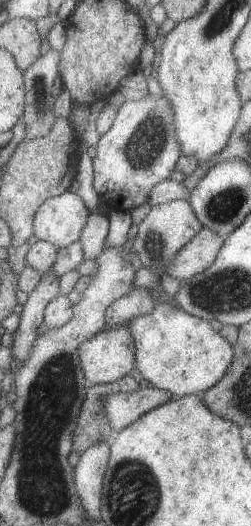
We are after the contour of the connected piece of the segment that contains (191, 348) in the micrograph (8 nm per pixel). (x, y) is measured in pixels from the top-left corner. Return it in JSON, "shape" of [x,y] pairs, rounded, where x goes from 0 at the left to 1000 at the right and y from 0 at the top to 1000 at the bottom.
{"shape":[[[625,570],[610,597],[562,599],[518,614],[546,648],[550,703],[606,732],[717,755],[837,741],[932,690],[936,660],[884,641],[853,614],[769,601],[725,584],[693,587],[645,570]]]}

